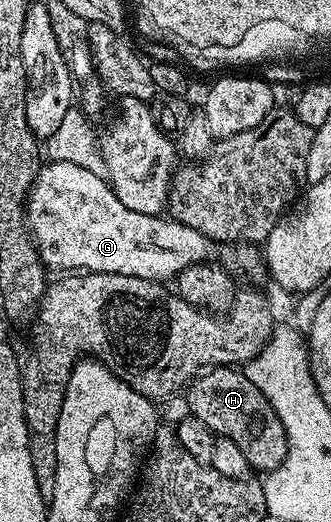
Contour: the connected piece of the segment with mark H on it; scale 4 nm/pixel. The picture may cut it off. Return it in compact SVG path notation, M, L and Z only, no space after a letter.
M213 366L192 379L185 395L187 412L201 419L215 436L234 441L253 470L267 473L284 461L288 441L282 423L245 372L231 366Z

